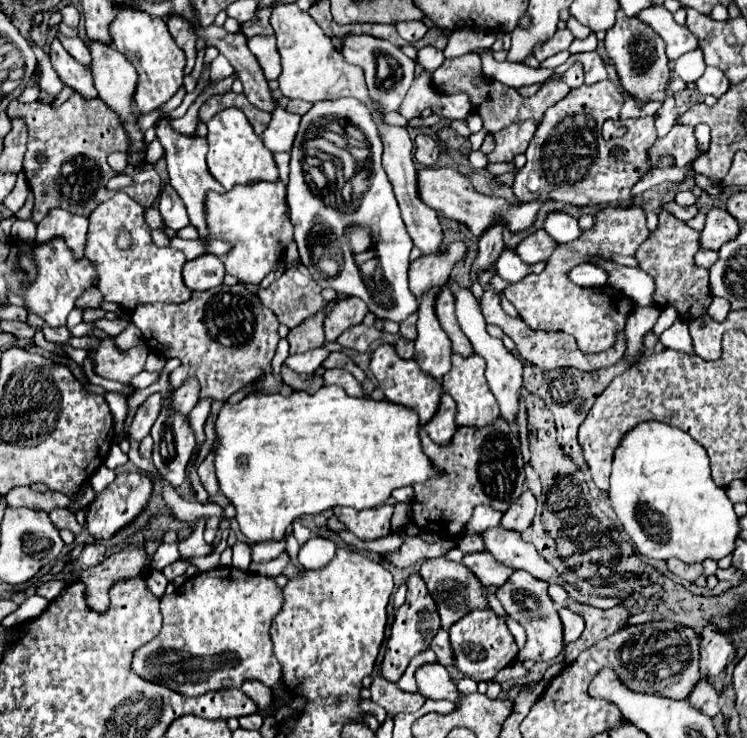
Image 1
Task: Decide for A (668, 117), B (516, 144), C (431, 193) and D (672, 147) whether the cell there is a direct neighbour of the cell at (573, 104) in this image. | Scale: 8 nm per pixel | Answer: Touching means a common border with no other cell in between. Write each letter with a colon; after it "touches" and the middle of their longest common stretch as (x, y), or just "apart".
A: touches (654, 127)
B: touches (532, 137)
C: touches (531, 201)
D: touches (649, 155)

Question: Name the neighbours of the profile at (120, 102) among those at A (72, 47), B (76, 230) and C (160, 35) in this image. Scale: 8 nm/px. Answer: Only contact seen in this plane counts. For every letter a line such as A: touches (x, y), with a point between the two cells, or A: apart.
A: touches (90, 55)
B: apart
C: touches (130, 63)

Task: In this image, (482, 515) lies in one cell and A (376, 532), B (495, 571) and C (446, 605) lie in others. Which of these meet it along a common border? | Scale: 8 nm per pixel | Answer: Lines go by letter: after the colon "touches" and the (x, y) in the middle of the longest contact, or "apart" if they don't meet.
A: apart
B: apart
C: apart

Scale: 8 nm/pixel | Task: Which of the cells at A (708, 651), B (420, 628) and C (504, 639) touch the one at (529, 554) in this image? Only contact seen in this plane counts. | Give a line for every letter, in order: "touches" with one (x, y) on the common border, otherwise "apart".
A: apart
B: apart
C: apart

